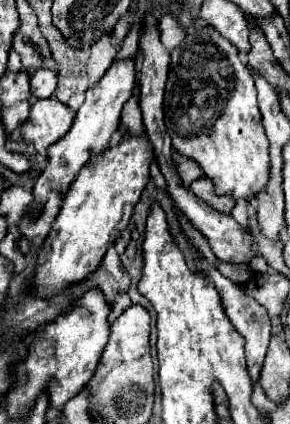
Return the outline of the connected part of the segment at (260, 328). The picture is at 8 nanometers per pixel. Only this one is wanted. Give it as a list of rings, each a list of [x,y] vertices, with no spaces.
[[[200,260],[198,262],[198,270],[206,276],[210,276],[210,280],[216,284],[216,288],[220,290],[220,296],[222,296],[222,304],[224,304],[224,310],[226,310],[226,316],[230,318],[230,322],[234,324],[234,328],[246,338],[246,366],[248,366],[248,374],[250,374],[250,380],[252,384],[258,382],[260,378],[260,370],[262,370],[262,362],[264,362],[264,356],[266,356],[266,348],[268,348],[268,340],[270,340],[270,318],[266,314],[266,310],[256,304],[256,300],[252,300],[250,296],[244,296],[244,292],[228,278],[224,278],[214,266],[210,266],[206,260]]]

